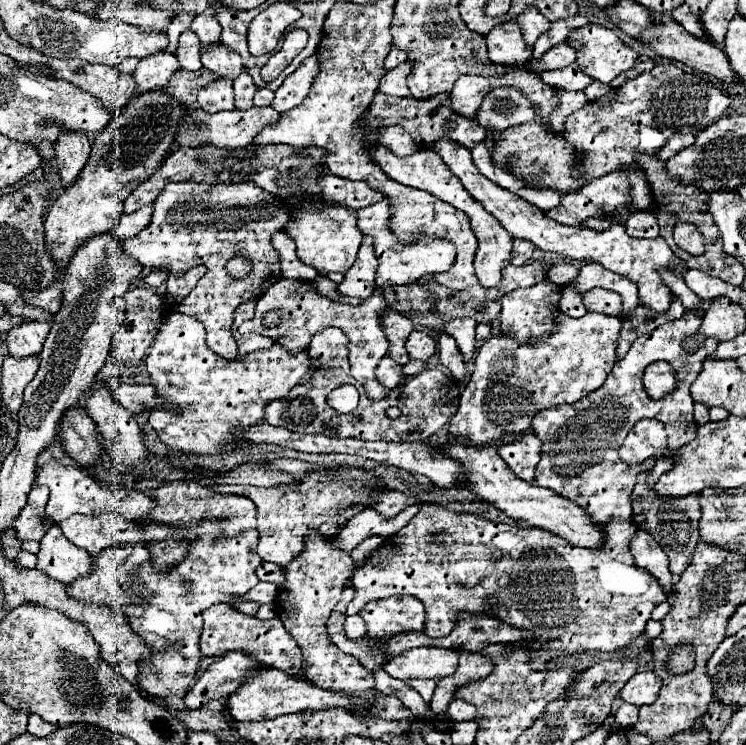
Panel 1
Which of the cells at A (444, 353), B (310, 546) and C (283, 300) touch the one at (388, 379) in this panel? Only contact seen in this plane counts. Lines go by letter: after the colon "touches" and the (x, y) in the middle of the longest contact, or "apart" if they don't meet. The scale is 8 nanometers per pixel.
A: apart
B: apart
C: touches (376, 377)

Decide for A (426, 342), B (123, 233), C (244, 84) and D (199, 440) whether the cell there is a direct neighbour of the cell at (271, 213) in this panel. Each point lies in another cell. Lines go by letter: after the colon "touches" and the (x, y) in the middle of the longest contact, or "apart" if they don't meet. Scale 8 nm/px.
A: apart
B: touches (144, 227)
C: apart
D: touches (204, 336)

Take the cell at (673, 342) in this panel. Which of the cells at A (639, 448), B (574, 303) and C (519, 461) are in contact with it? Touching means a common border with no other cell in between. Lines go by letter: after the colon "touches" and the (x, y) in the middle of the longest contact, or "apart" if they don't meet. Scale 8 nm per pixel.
A: touches (651, 454)
B: apart
C: touches (540, 454)

